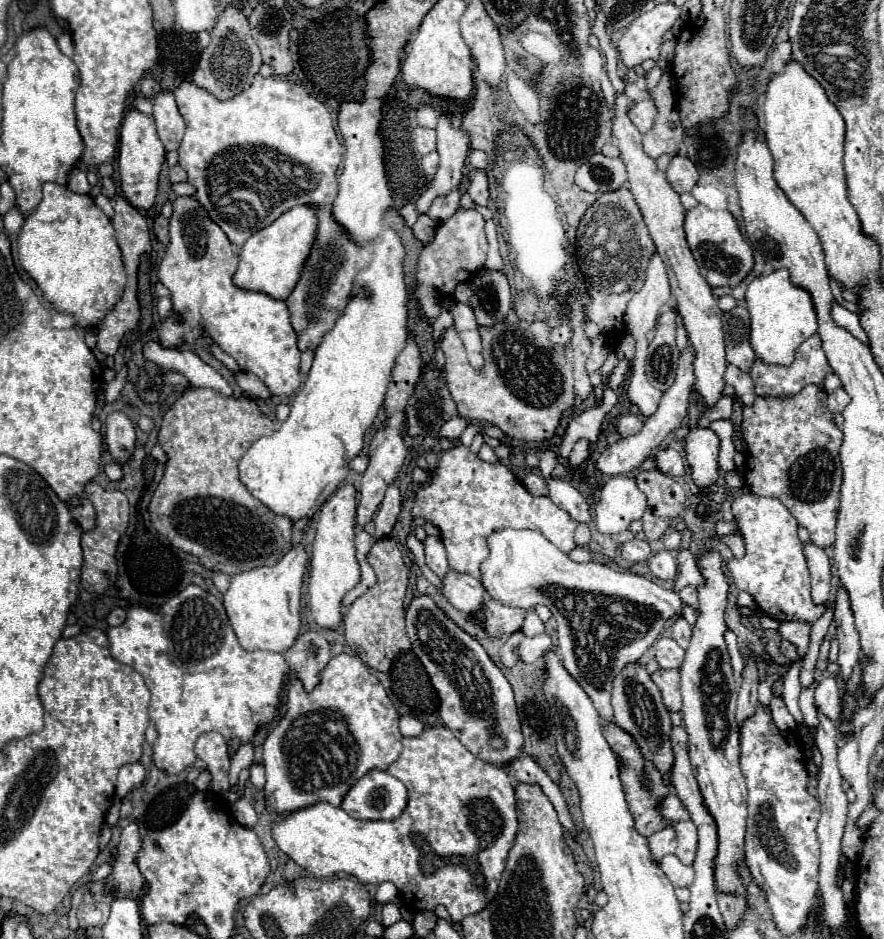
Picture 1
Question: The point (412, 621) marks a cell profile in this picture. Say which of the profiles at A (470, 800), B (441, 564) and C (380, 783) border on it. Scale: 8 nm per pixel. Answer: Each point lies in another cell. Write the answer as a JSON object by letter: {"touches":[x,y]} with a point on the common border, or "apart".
{"A":{"touches":[467,748]},"B":"apart","C":"apart"}

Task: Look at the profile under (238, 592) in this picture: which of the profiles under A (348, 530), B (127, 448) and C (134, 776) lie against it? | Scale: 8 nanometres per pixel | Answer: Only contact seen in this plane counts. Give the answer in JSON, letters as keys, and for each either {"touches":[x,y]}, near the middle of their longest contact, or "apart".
{"A":{"touches":[305,579]},"B":"apart","C":"apart"}

